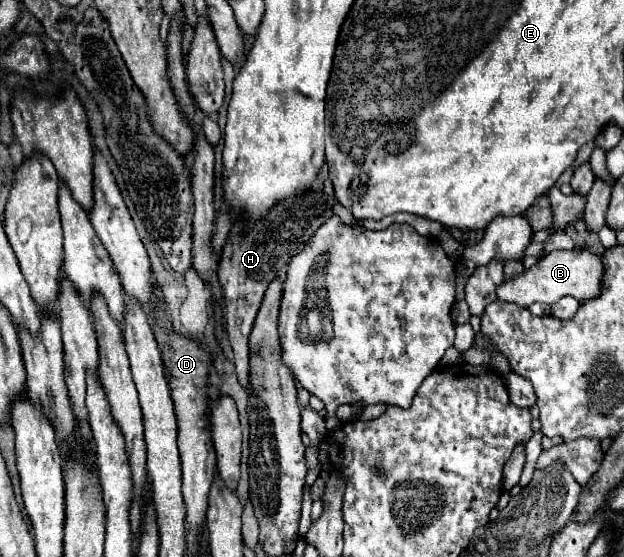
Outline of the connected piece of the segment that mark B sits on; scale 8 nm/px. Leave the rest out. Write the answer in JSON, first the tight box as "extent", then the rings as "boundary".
{"extent":[498,249,604,305],"boundary":[[[570,249],[570,251],[552,251],[548,255],[544,255],[532,269],[528,269],[526,273],[504,281],[498,289],[500,301],[512,301],[518,305],[532,305],[536,301],[546,303],[546,305],[554,305],[558,299],[570,295],[576,297],[580,301],[588,301],[596,295],[600,295],[602,291],[602,277],[604,277],[604,263],[602,257],[584,249]]]}

